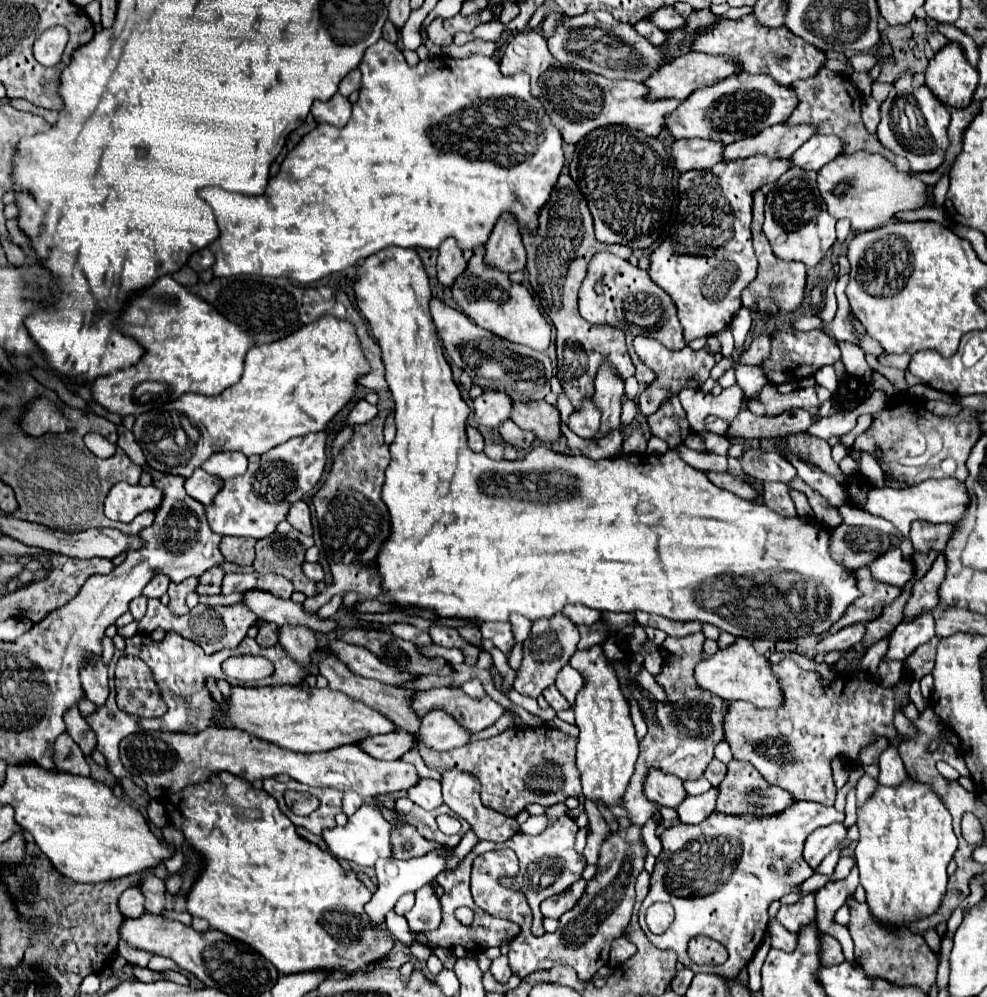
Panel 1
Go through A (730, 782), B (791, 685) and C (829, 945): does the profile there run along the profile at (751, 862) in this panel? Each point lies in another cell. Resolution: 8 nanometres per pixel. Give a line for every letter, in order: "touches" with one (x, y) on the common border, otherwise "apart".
A: touches (755, 814)
B: touches (815, 801)
C: apart

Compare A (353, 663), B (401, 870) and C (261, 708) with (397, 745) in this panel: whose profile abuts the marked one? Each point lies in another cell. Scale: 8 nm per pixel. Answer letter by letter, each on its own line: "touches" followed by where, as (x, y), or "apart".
A: apart
B: apart
C: touches (377, 734)

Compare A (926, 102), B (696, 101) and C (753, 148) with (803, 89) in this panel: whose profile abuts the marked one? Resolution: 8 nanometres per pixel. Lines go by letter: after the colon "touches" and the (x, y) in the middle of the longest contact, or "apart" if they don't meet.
A: touches (893, 151)
B: touches (797, 104)
C: touches (803, 123)

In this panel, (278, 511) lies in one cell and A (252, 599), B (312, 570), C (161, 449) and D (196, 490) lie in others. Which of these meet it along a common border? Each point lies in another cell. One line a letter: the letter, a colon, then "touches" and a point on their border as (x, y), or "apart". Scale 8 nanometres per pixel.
A: apart
B: apart
C: touches (290, 438)
D: touches (215, 494)

